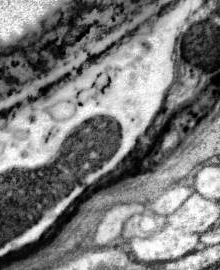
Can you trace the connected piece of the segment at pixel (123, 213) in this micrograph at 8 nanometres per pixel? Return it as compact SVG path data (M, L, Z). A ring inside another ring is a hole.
M126 202L126 204L116 204L116 206L112 206L112 208L104 214L102 222L98 224L98 230L96 230L96 234L94 234L94 244L96 244L98 248L102 248L102 246L108 246L108 244L120 240L126 220L128 220L130 216L134 216L134 214L140 214L140 212L144 212L144 206L138 204L138 202Z

